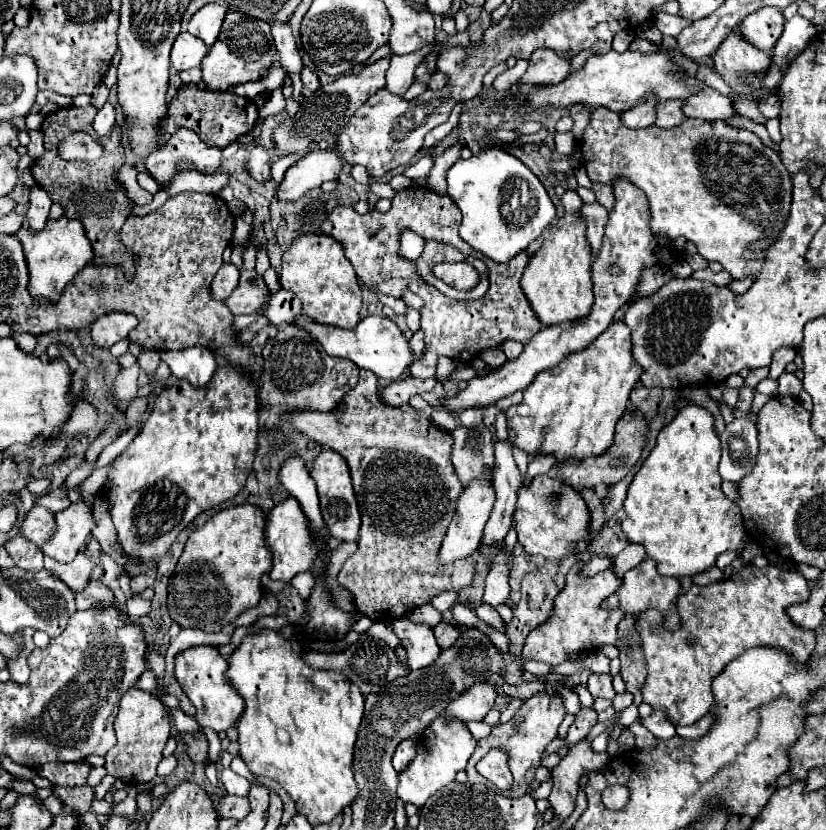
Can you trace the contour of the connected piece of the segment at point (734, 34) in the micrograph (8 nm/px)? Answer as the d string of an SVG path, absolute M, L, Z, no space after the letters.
M736 29L726 35L716 53L712 55L714 67L724 77L724 81L740 95L750 95L748 89L740 85L740 77L748 73L764 73L770 67L768 53L760 51L752 43L748 43Z

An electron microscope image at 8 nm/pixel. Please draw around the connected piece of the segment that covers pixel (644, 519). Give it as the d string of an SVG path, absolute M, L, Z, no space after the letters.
M698 405L680 409L670 425L666 425L656 439L656 447L642 463L634 481L628 487L624 501L622 531L630 543L642 543L648 557L656 561L658 573L668 577L692 577L696 573L714 567L716 557L724 551L740 551L744 547L746 529L742 523L740 509L720 489L718 475L720 461L720 439L712 427L712 415Z

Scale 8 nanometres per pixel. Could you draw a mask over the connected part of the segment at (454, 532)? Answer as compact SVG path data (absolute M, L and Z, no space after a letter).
M472 481L462 497L458 499L458 507L456 507L456 515L448 527L448 533L442 541L442 547L440 547L440 565L450 565L454 561L460 561L460 559L466 559L470 557L478 547L480 547L480 535L484 531L484 523L488 521L488 515L492 511L492 505L494 505L494 487L492 483L488 481Z

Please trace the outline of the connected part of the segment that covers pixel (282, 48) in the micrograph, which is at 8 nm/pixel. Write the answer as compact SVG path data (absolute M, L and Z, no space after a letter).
M272 23L272 37L274 37L276 49L278 49L278 57L280 57L282 67L288 71L288 75L300 75L300 71L304 69L304 63L300 59L290 25L288 23L284 23L284 25Z

